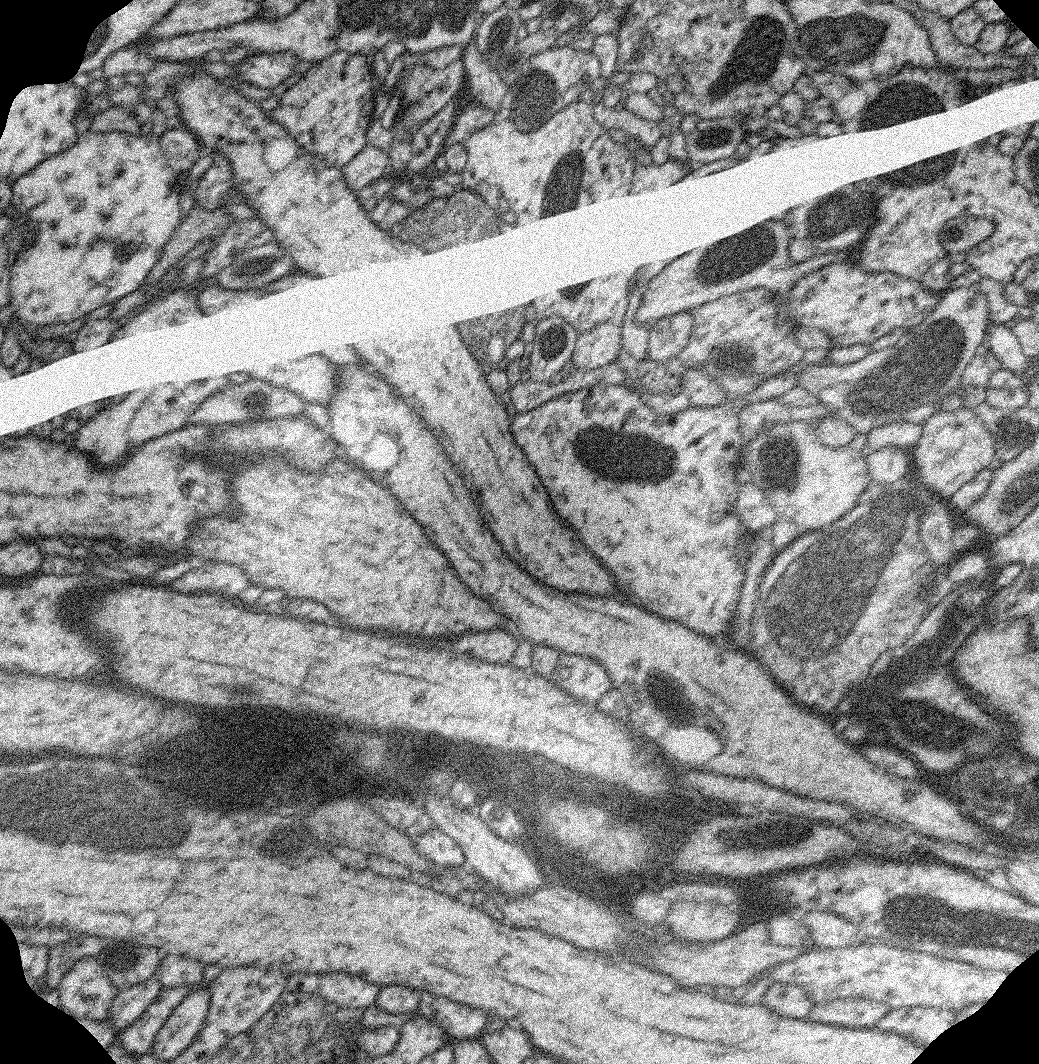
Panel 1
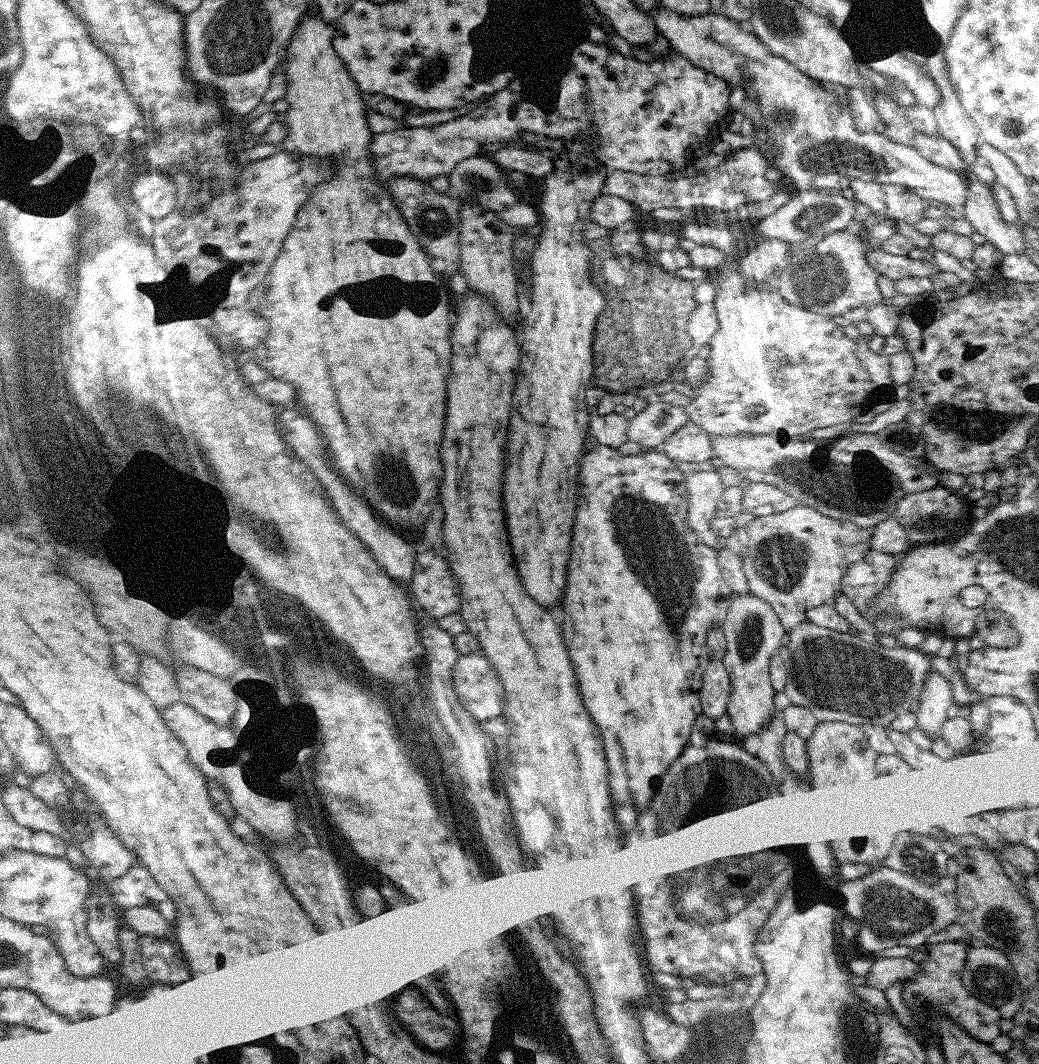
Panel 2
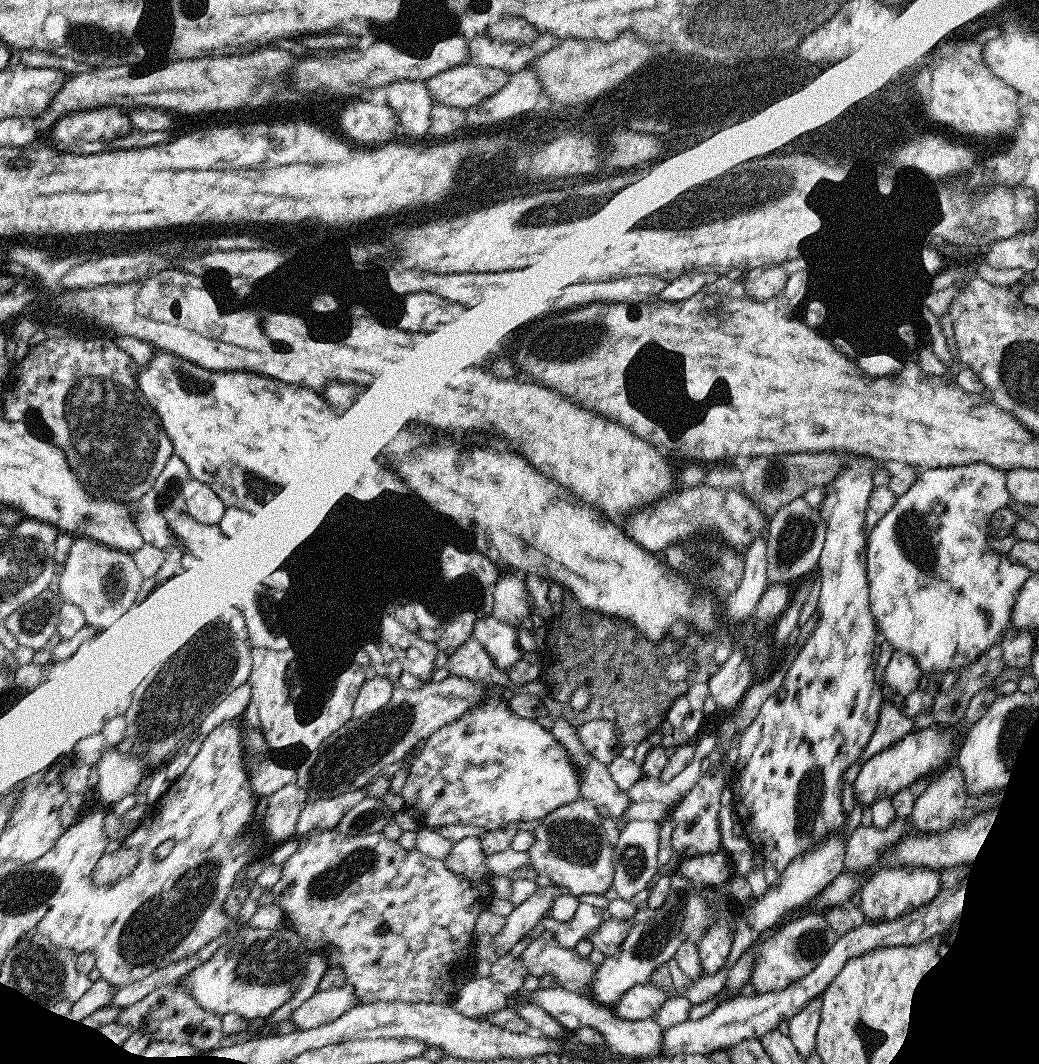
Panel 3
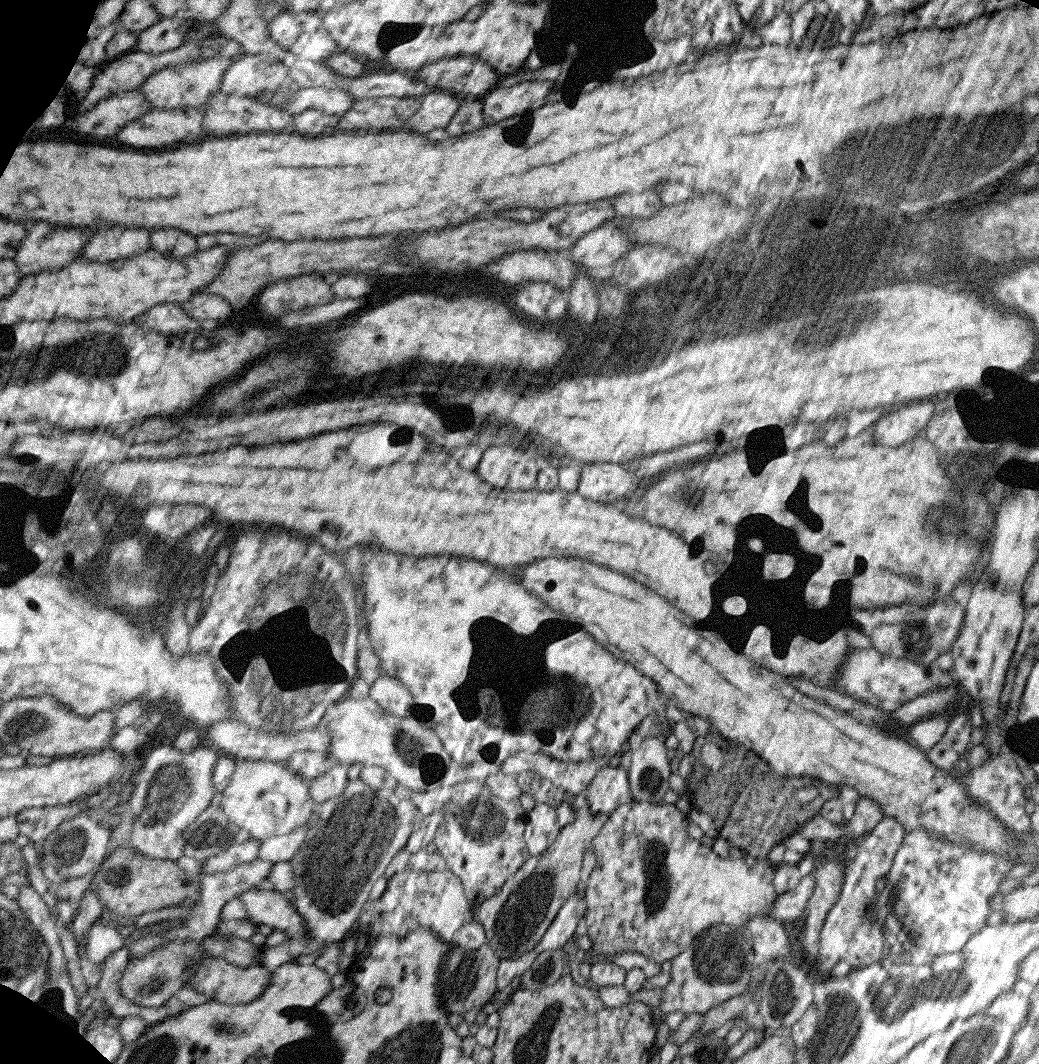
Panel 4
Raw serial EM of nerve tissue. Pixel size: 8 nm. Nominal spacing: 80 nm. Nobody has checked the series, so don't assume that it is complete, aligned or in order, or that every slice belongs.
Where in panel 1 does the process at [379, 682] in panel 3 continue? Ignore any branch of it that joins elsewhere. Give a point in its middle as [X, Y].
[669, 336]

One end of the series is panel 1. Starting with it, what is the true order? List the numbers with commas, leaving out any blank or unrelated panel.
1, 4, 2, 3

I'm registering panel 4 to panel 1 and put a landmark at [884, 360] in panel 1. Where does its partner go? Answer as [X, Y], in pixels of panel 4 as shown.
[377, 856]

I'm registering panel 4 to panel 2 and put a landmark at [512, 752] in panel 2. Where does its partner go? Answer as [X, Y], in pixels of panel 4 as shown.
[445, 459]

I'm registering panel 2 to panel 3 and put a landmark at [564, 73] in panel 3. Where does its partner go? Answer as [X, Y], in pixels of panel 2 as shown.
[129, 613]

